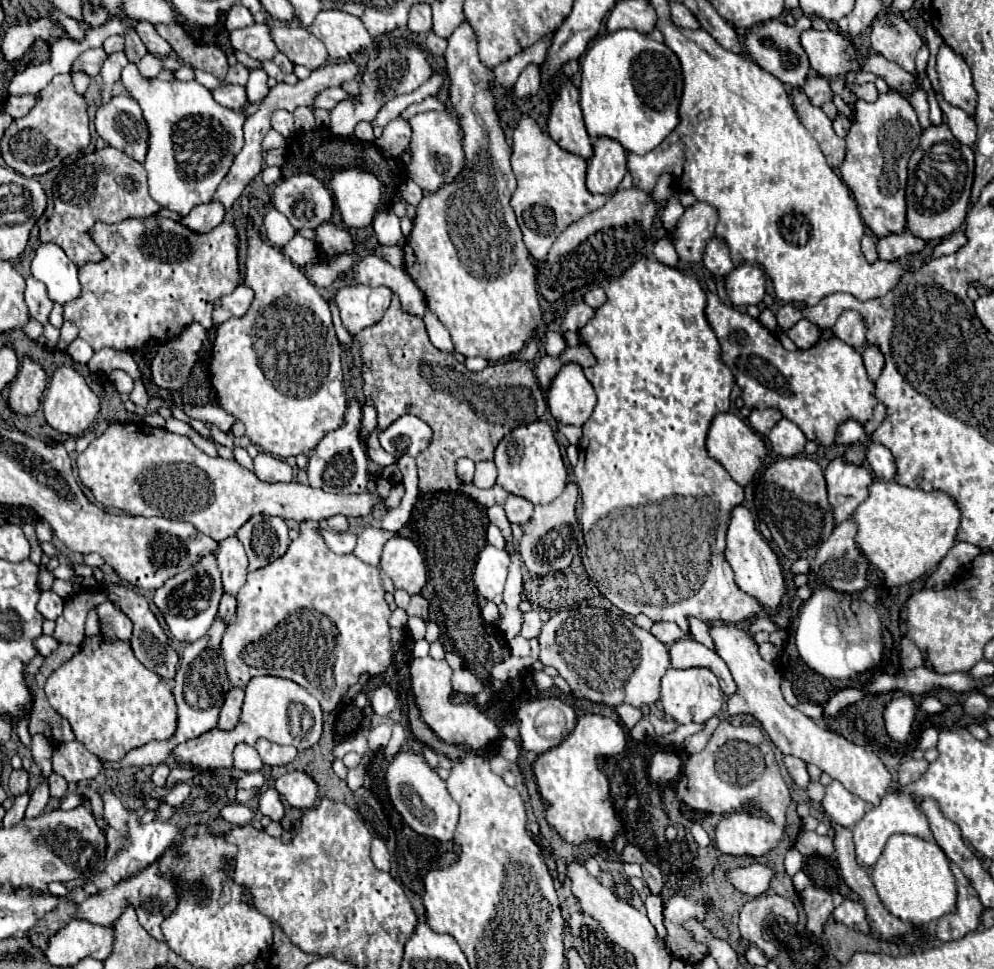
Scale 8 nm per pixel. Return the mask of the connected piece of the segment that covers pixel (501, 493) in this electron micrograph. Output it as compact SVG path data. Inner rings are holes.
M393 299L383 319L377 325L359 331L355 341L363 361L361 377L365 401L369 401L377 411L377 427L367 441L371 461L381 467L396 463L396 457L385 453L381 447L379 433L385 431L389 423L409 413L423 419L435 435L431 445L417 457L421 491L461 491L485 507L495 503L503 505L509 495L507 491L498 484L480 489L472 483L472 489L466 489L467 485L455 475L455 463L461 457L469 457L473 461L493 461L497 443L513 431L519 421L521 425L533 423L537 419L537 411L547 409L531 367L519 359L509 359L505 363L489 363L479 373L469 371L453 355L433 347L423 319L401 313L397 299Z

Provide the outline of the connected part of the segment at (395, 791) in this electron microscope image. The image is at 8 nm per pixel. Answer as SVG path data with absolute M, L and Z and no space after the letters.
M413 751L397 753L387 769L387 789L395 809L401 813L401 817L413 831L439 841L453 839L457 819L459 819L459 807L447 793L445 781L437 777L435 769L429 767L423 755L417 755Z

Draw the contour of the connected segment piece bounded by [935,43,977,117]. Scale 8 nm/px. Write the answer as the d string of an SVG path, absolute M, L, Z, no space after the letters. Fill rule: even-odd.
M943 43L937 53L935 69L939 75L939 85L945 101L959 109L965 109L973 117L977 107L977 91L973 89L971 71L963 57Z

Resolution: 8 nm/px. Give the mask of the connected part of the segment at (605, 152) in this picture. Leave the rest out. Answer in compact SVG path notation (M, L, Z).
M609 137L593 141L593 157L587 161L587 189L591 193L615 193L627 173L627 155L621 143Z

